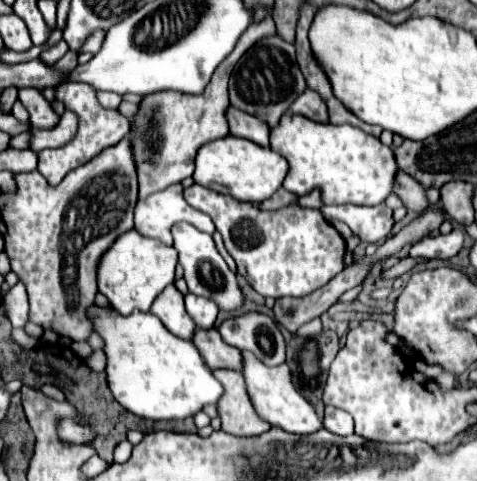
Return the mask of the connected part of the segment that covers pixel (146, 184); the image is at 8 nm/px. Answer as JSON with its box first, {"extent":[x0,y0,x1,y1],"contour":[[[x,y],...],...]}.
{"extent":[131,16,275,200],"contour":[[[267,16],[259,24],[251,22],[251,26],[247,28],[247,34],[239,38],[235,50],[223,60],[223,66],[215,70],[203,94],[187,96],[187,94],[163,92],[163,94],[149,94],[143,98],[139,106],[141,110],[133,118],[133,124],[131,124],[131,134],[133,134],[133,144],[135,144],[135,164],[139,166],[139,200],[145,200],[149,194],[165,190],[167,186],[179,184],[183,178],[193,176],[197,150],[207,142],[229,136],[227,80],[231,76],[231,70],[237,64],[237,60],[259,38],[271,36],[271,34],[275,34],[275,24],[271,22],[271,16]]]}

